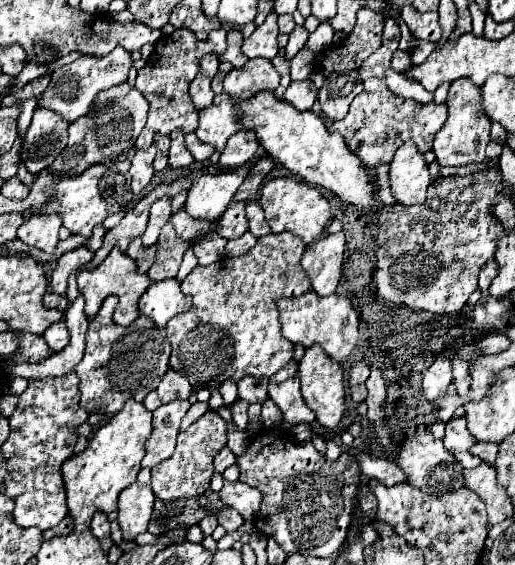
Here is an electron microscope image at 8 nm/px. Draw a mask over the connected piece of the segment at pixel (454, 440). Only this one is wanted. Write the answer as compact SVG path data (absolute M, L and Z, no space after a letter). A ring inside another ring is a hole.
M453 418L447 422L447 428L445 428L445 448L451 452L451 454L457 454L457 452L465 452L469 450L477 440L471 436L471 432L467 430L467 422L465 418Z

